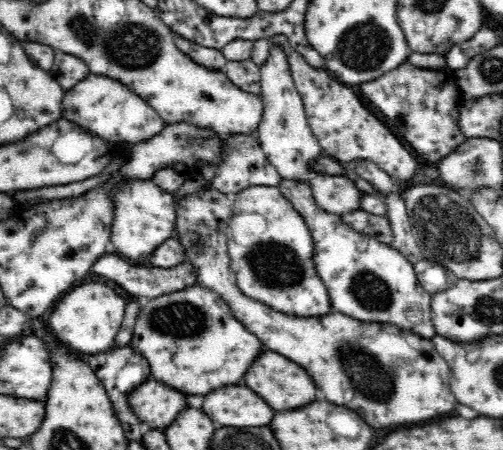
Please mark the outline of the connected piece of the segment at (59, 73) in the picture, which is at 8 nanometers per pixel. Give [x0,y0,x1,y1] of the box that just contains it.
[48,51,91,91]

